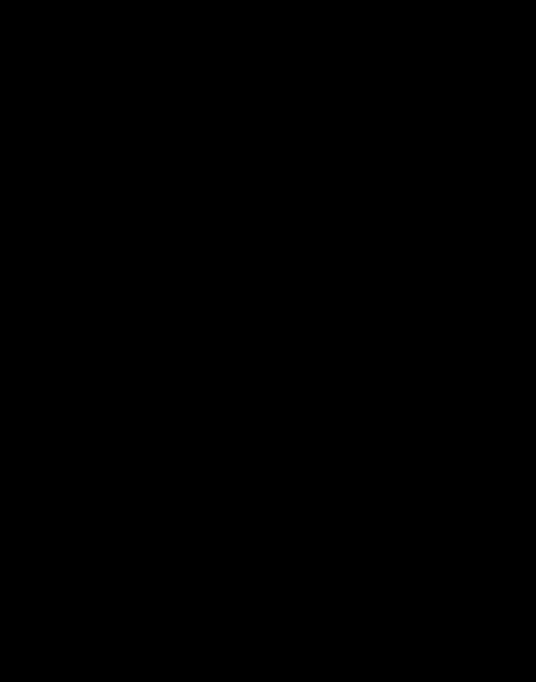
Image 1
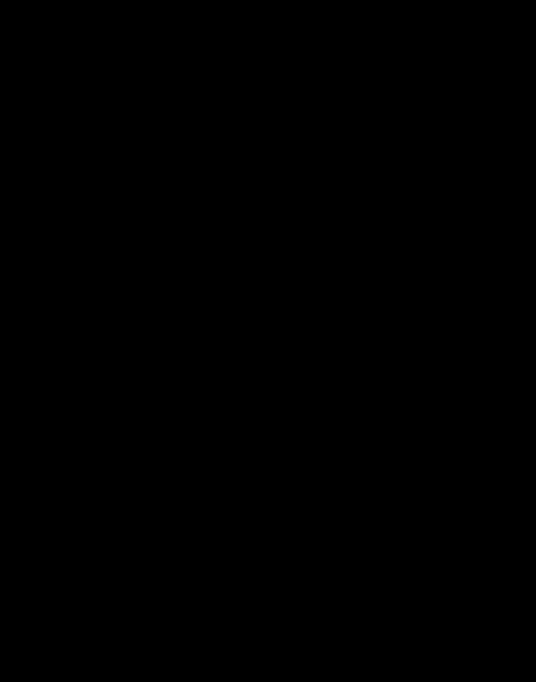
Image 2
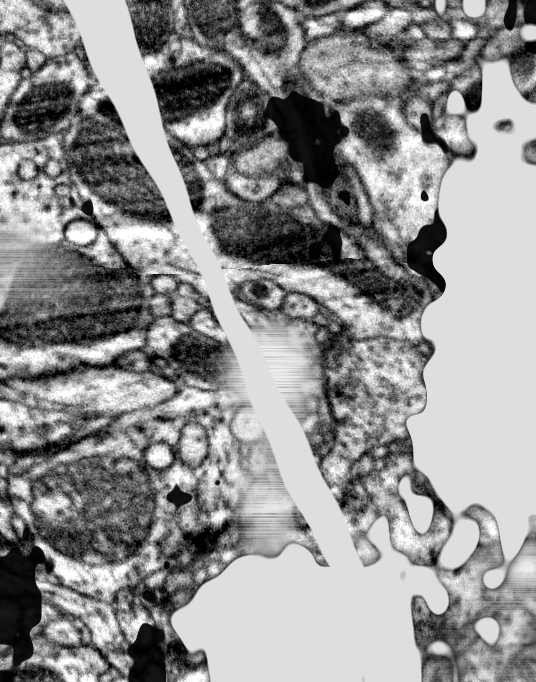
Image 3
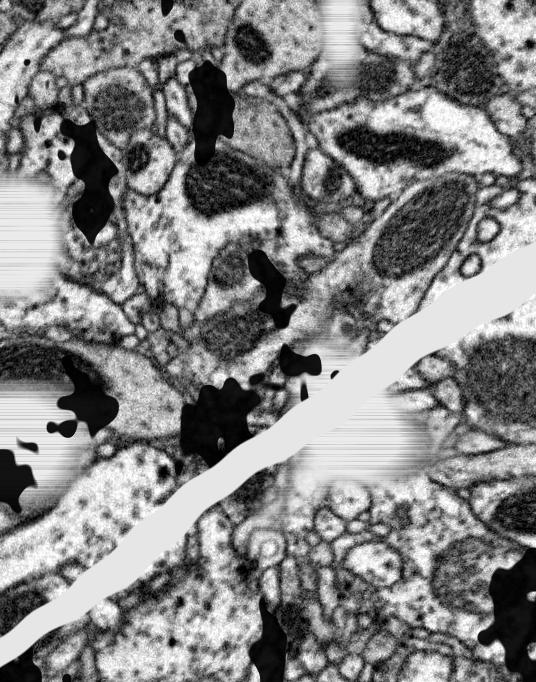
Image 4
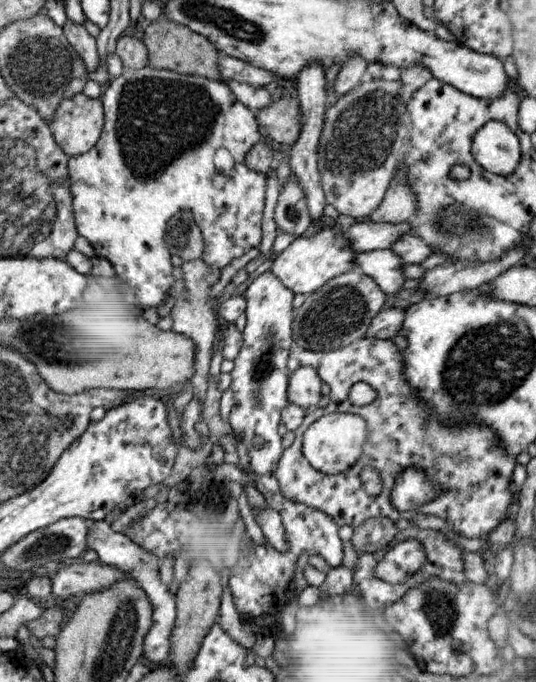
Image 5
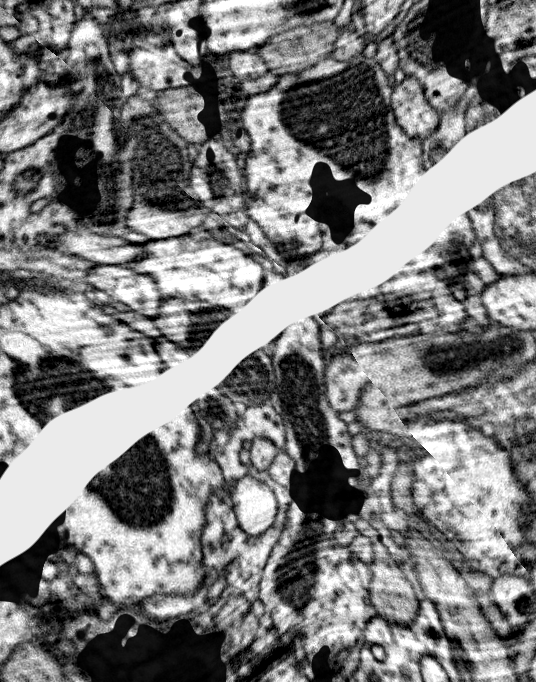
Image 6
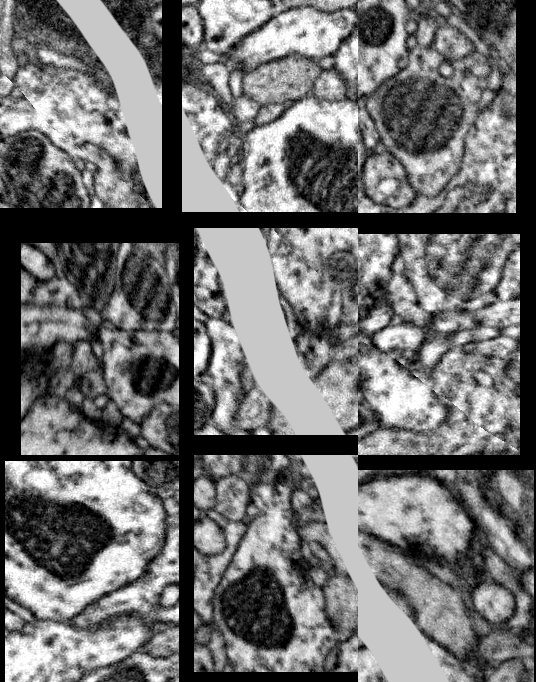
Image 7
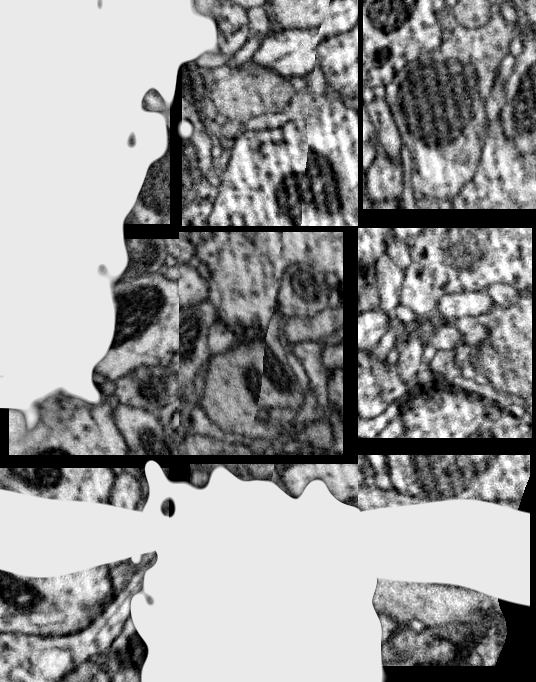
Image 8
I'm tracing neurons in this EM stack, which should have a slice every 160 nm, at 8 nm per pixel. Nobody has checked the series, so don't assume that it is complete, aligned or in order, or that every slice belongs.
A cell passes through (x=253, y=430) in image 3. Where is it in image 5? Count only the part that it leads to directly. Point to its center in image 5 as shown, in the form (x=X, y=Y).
(x=305, y=387)

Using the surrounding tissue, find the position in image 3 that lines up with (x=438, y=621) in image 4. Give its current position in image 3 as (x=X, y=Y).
(x=126, y=568)

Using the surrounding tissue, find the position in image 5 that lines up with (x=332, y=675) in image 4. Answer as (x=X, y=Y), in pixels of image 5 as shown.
(x=318, y=569)

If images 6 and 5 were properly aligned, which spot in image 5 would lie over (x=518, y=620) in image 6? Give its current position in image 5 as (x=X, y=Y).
(x=74, y=552)

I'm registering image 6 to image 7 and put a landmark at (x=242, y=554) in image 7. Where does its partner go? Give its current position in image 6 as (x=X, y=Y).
(x=285, y=524)

